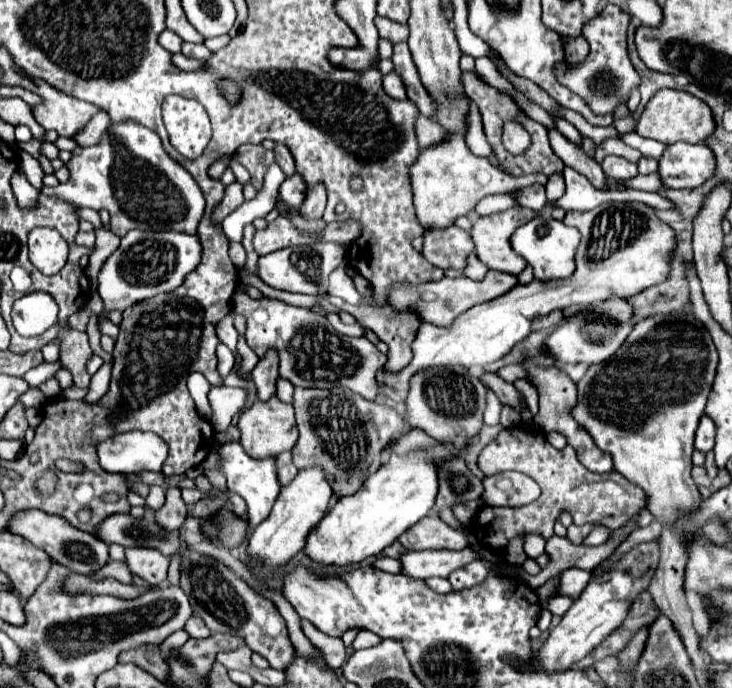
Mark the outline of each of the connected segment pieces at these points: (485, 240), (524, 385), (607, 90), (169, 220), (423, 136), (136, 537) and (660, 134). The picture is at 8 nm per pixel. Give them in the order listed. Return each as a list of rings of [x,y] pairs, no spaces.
[[[514,204],[512,208],[508,208],[508,210],[504,210],[504,212],[498,212],[498,214],[490,214],[490,216],[478,218],[478,220],[474,222],[474,226],[472,226],[472,240],[474,240],[474,246],[476,246],[478,258],[480,258],[490,270],[498,270],[498,272],[506,272],[506,274],[518,276],[518,274],[526,268],[526,262],[524,262],[524,258],[520,258],[520,256],[512,250],[512,246],[510,246],[510,234],[512,234],[518,226],[530,222],[532,218],[534,218],[532,210],[530,210],[530,208],[524,208],[524,206],[520,206],[520,204]]]
[[[518,379],[513,384],[525,397],[530,411],[532,412],[533,416],[535,416],[539,410],[539,395],[536,388],[524,379]]]
[[[608,4],[602,10],[602,14],[592,18],[582,30],[582,36],[590,44],[590,54],[588,54],[586,62],[570,66],[570,68],[566,64],[556,66],[556,76],[558,76],[560,84],[568,86],[580,98],[584,98],[586,104],[590,106],[590,110],[596,114],[614,112],[620,102],[626,102],[630,98],[630,90],[638,88],[638,84],[640,84],[640,76],[636,74],[636,70],[628,58],[628,48],[626,48],[628,26],[630,26],[630,14],[620,10],[614,4]]]
[[[138,122],[112,124],[96,146],[74,148],[66,168],[70,170],[70,180],[54,188],[42,188],[42,194],[58,196],[84,208],[106,208],[116,236],[124,236],[132,228],[196,234],[206,206],[198,182],[166,154],[160,138]]]
[[[420,116],[416,122],[416,134],[418,134],[418,144],[420,148],[428,148],[428,146],[436,146],[440,142],[444,142],[446,138],[446,130],[442,130],[440,124],[432,122],[426,116]]]
[[[114,514],[100,522],[96,538],[106,544],[120,544],[124,548],[156,548],[160,554],[172,558],[180,552],[180,530],[166,530],[148,518],[132,518],[130,514]]]
[[[664,88],[660,90],[660,94],[654,94],[654,98],[650,98],[636,124],[636,134],[666,145],[674,144],[678,140],[698,144],[704,142],[704,138],[710,136],[712,132],[714,132],[714,118],[710,108],[700,98],[684,90],[670,90],[670,88]]]

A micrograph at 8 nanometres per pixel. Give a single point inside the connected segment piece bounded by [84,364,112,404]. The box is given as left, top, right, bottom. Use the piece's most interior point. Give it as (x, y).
(100, 381)

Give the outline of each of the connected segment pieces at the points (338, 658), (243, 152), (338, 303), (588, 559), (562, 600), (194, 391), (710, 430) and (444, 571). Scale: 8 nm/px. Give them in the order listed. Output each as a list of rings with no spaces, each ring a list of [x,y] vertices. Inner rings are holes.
[[[301,619],[301,626],[306,637],[324,654],[331,668],[339,668],[345,661],[345,646],[341,638],[330,637],[320,632],[312,623]]]
[[[242,144],[236,150],[234,158],[250,172],[252,186],[256,190],[262,190],[262,186],[264,186],[264,174],[268,170],[268,166],[274,162],[274,152],[266,150],[262,146],[256,146],[256,144]]]
[[[319,296],[319,299],[325,299],[334,306],[335,310],[348,312],[362,324],[362,326],[368,326],[376,336],[378,340],[386,342],[388,344],[388,362],[384,364],[386,370],[404,370],[404,366],[408,366],[408,362],[412,360],[412,350],[410,350],[410,344],[416,336],[416,330],[420,326],[420,318],[416,314],[408,314],[408,312],[394,312],[392,308],[384,306],[384,308],[374,308],[374,306],[353,306],[346,301],[338,298],[326,298]]]
[[[630,520],[620,530],[612,532],[612,538],[600,546],[574,545],[565,537],[552,536],[545,546],[545,552],[550,560],[540,570],[540,574],[528,576],[526,572],[518,570],[518,576],[522,578],[522,582],[532,586],[532,590],[536,590],[538,586],[542,586],[544,582],[552,580],[554,576],[562,574],[567,569],[594,570],[596,566],[600,566],[604,560],[608,560],[614,554],[614,550],[630,536],[632,530],[636,530],[636,520]]]
[[[554,596],[554,598],[550,598],[550,602],[544,608],[548,608],[556,616],[564,616],[568,612],[568,608],[572,606],[572,602],[574,600],[570,596]]]
[[[192,372],[192,374],[188,376],[188,390],[190,390],[190,394],[192,394],[194,402],[196,402],[198,414],[200,414],[202,418],[210,420],[210,418],[212,418],[212,408],[210,408],[208,398],[206,398],[206,394],[208,394],[208,390],[210,390],[208,380],[206,380],[200,372]]]
[[[702,416],[700,420],[700,426],[696,430],[696,440],[694,440],[694,448],[698,452],[710,452],[714,448],[714,432],[716,432],[716,426],[710,418]]]
[[[464,548],[460,552],[454,552],[454,550],[424,550],[424,552],[408,550],[400,556],[400,562],[402,562],[404,576],[416,578],[416,580],[426,580],[432,576],[448,578],[448,574],[452,570],[462,568],[476,558],[478,558],[478,554],[472,552],[470,548]]]

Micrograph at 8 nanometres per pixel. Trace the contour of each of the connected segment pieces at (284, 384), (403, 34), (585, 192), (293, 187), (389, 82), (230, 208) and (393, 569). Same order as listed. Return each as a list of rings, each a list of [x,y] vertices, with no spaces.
[[[278,380],[278,390],[276,390],[276,396],[284,402],[284,404],[292,404],[292,394],[294,394],[294,388],[292,384],[288,384],[288,380]]]
[[[378,16],[374,20],[374,24],[378,28],[378,34],[382,38],[388,38],[394,44],[404,42],[408,38],[408,26],[406,24],[396,24],[394,20],[388,20],[388,18],[382,18],[382,16]]]
[[[564,168],[564,182],[566,182],[566,192],[562,198],[554,200],[554,208],[562,210],[592,210],[590,206],[590,188],[594,188],[582,174],[574,172],[572,168]]]
[[[294,174],[290,178],[286,178],[278,190],[280,198],[292,206],[292,208],[300,208],[304,198],[306,198],[306,182],[304,178],[300,178],[300,174]]]
[[[392,70],[384,76],[384,90],[388,96],[396,98],[396,100],[404,100],[406,98],[406,90],[404,90],[404,82],[400,80],[400,76]]]
[[[232,182],[230,186],[226,186],[226,194],[224,200],[218,204],[218,208],[214,210],[214,220],[222,222],[222,218],[226,218],[230,212],[234,212],[240,204],[244,202],[242,196],[242,186],[238,182]]]
[[[382,556],[382,558],[378,558],[372,566],[378,568],[378,570],[384,570],[384,572],[390,572],[390,574],[400,574],[400,562],[398,562],[396,558],[386,558],[386,556]]]

